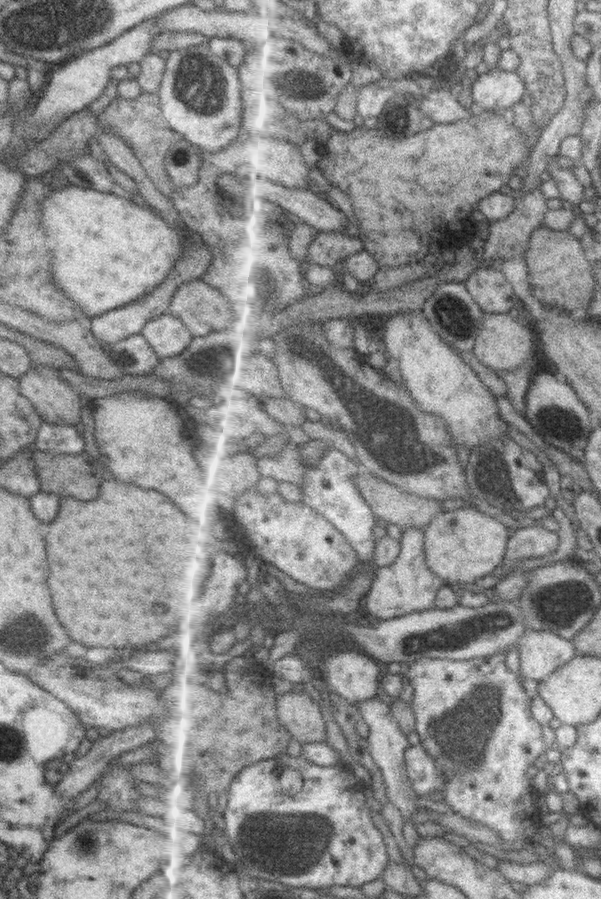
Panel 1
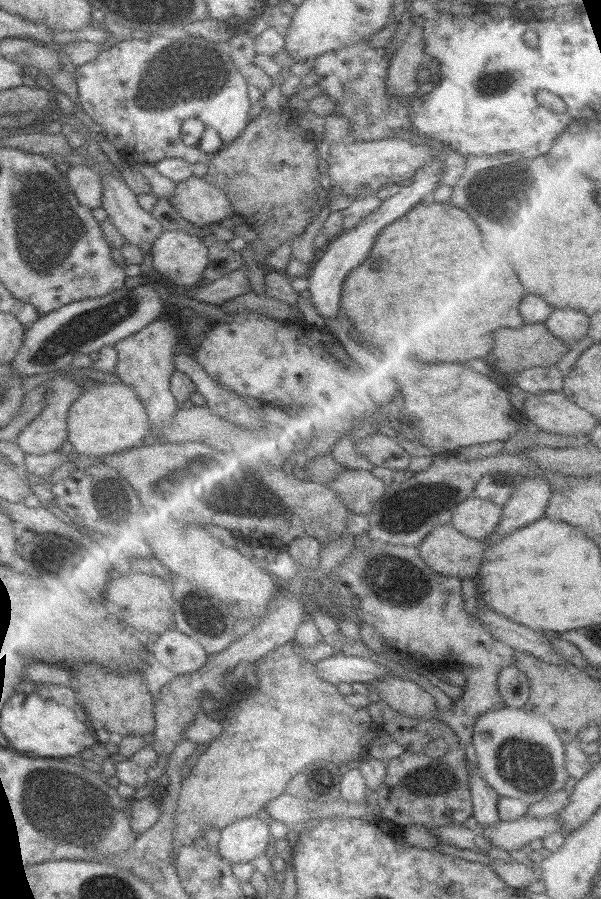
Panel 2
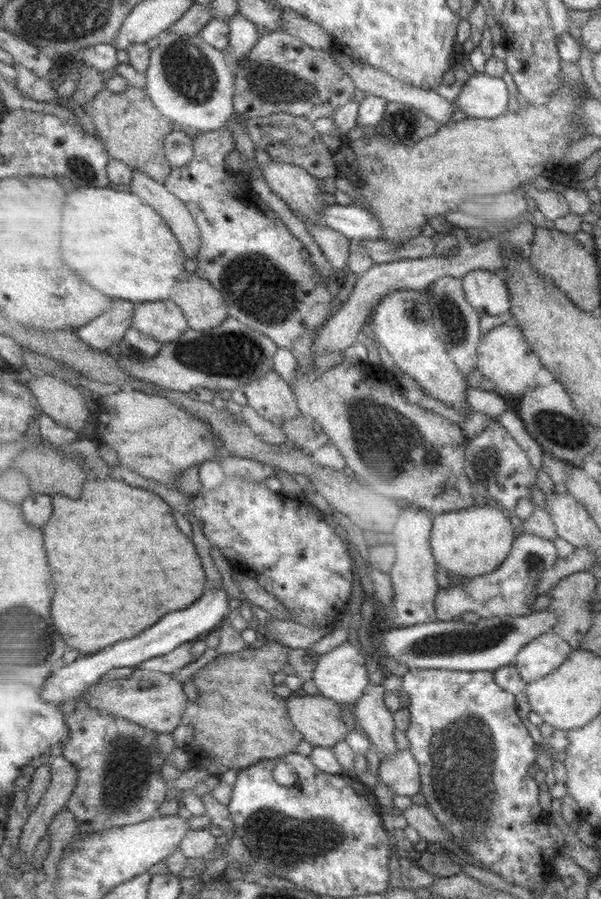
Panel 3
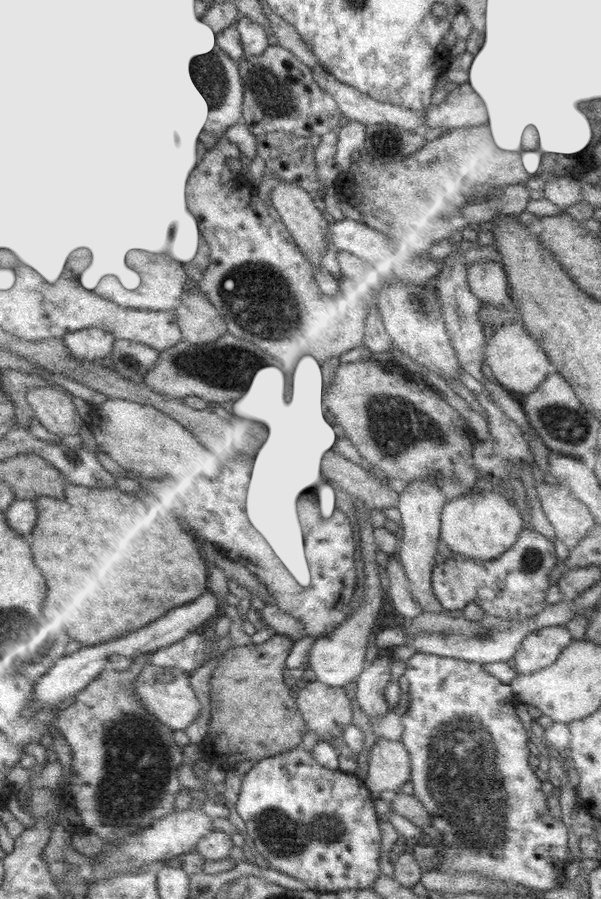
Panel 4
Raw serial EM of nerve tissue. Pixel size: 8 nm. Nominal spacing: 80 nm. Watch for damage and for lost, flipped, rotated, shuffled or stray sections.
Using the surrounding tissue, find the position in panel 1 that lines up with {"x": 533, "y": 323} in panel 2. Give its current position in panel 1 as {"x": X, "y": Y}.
{"x": 45, "y": 496}

